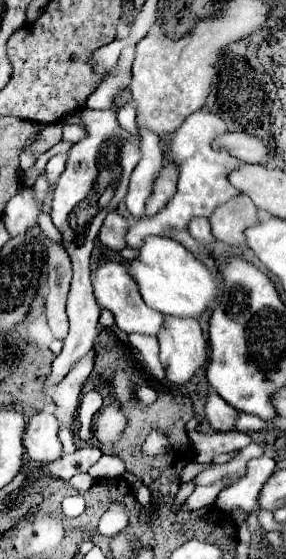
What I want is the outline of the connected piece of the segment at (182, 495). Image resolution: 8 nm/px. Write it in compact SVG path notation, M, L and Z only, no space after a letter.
M191 481L180 484L178 495L175 496L173 507L175 509L181 507L192 491L194 491L194 486Z

